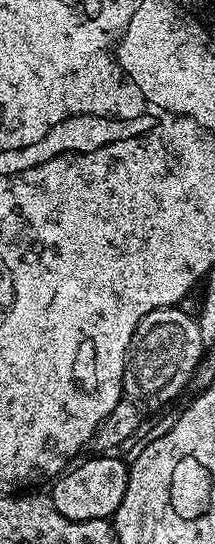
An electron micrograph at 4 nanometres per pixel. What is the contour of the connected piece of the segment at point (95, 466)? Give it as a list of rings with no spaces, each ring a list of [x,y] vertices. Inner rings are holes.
[[[119,455],[95,456],[99,457],[91,457],[88,461],[80,460],[74,467],[60,473],[50,486],[52,489],[49,490],[49,496],[53,507],[57,507],[57,511],[61,511],[61,515],[65,515],[65,519],[106,521],[114,518],[117,507],[121,507],[121,499],[125,499],[125,491],[129,483],[128,462],[126,460],[123,462],[121,458],[115,457]]]

